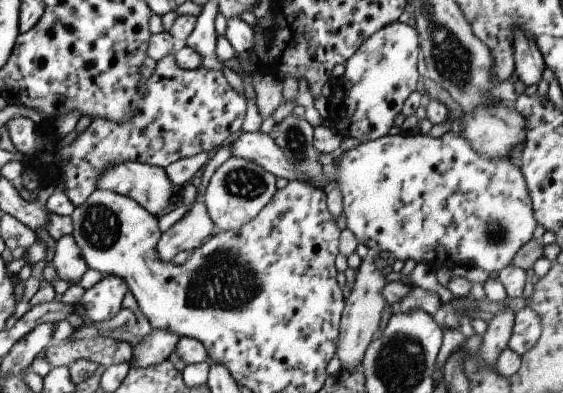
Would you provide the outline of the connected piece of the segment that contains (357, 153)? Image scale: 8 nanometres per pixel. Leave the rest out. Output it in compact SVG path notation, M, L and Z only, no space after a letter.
M416 129L407 133L395 134L395 136L384 135L373 141L363 141L355 148L347 150L339 155L337 160L334 160L330 165L325 167L323 172L323 189L326 191L335 186L341 194L341 202L343 203L342 216L345 218L345 228L349 230L357 244L361 244L368 249L371 257L384 256L391 261L402 260L405 262L410 259L415 264L422 263L434 272L442 266L448 267L450 270L458 264L465 264L469 268L479 268L491 274L497 273L499 270L510 266L517 250L529 242L532 238L533 231L537 226L537 220L533 218L533 208L523 174L519 172L518 163L510 161L506 158L485 158L479 156L467 142L467 138L461 138L459 132L449 130L449 132L439 136L439 138L431 138L423 136Z

